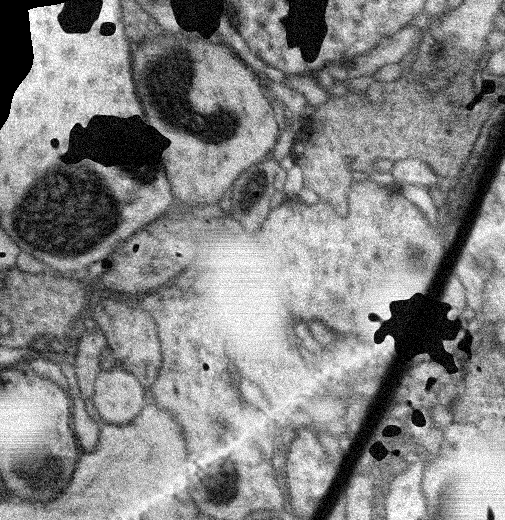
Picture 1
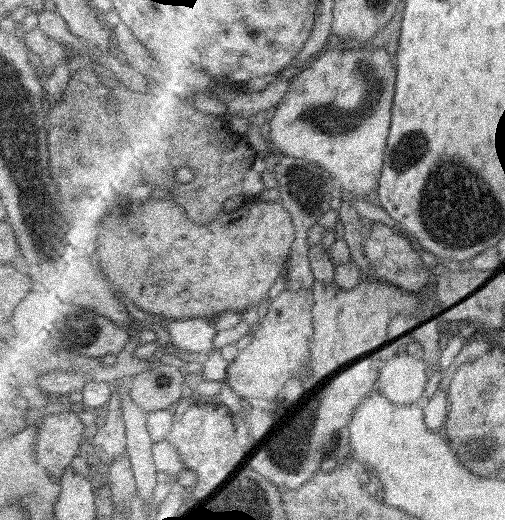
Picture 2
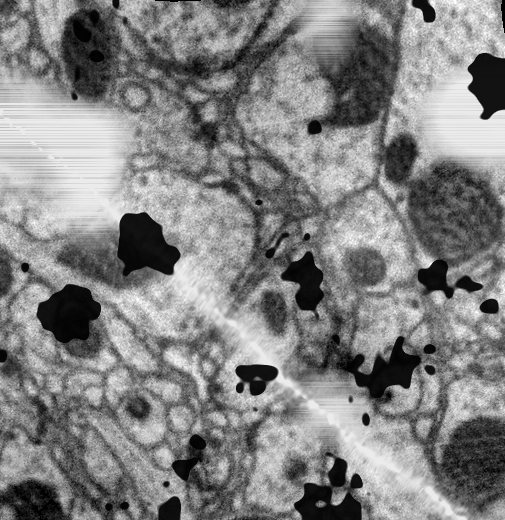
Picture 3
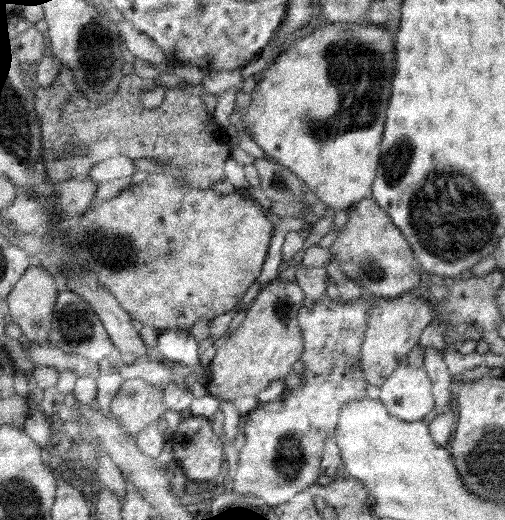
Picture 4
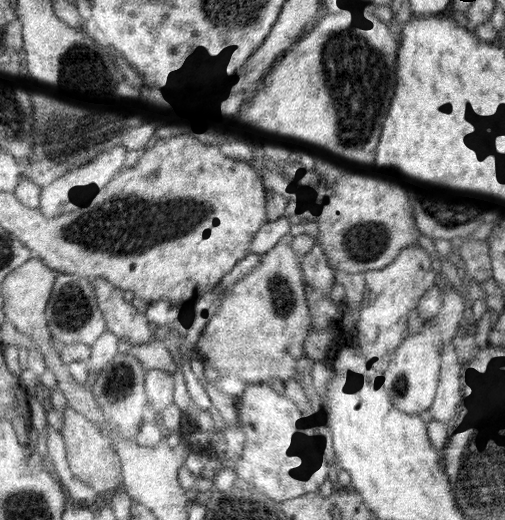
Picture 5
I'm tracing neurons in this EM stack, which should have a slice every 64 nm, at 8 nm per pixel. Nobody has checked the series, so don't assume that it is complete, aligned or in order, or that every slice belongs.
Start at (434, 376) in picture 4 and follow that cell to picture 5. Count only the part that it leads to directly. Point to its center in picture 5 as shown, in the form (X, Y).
(451, 392)

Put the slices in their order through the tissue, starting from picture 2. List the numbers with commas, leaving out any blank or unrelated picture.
2, 1, 4, 3, 5

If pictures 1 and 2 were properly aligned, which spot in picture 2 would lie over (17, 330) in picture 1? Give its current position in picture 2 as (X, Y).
(494, 313)

